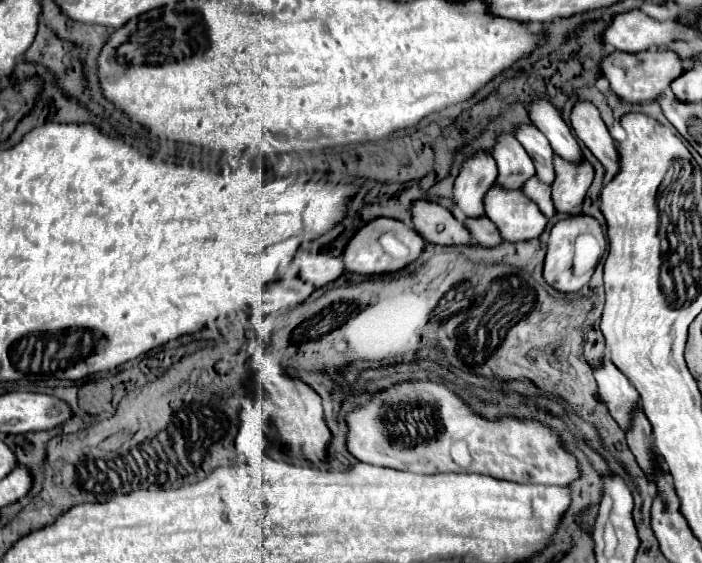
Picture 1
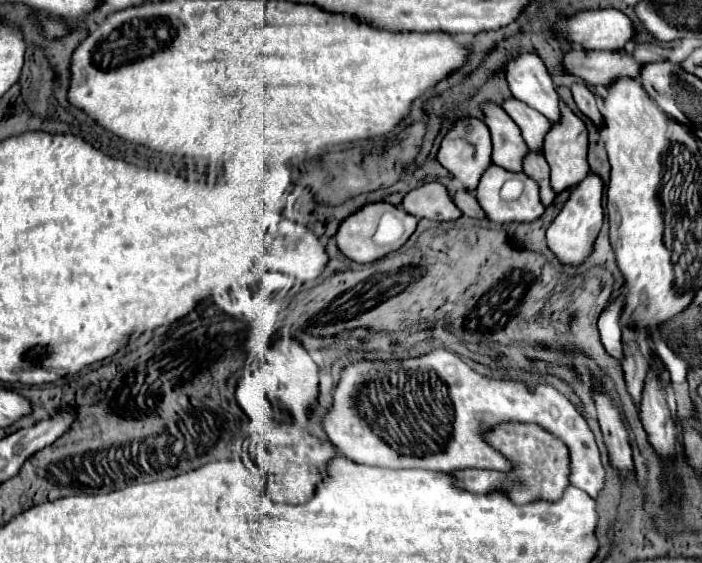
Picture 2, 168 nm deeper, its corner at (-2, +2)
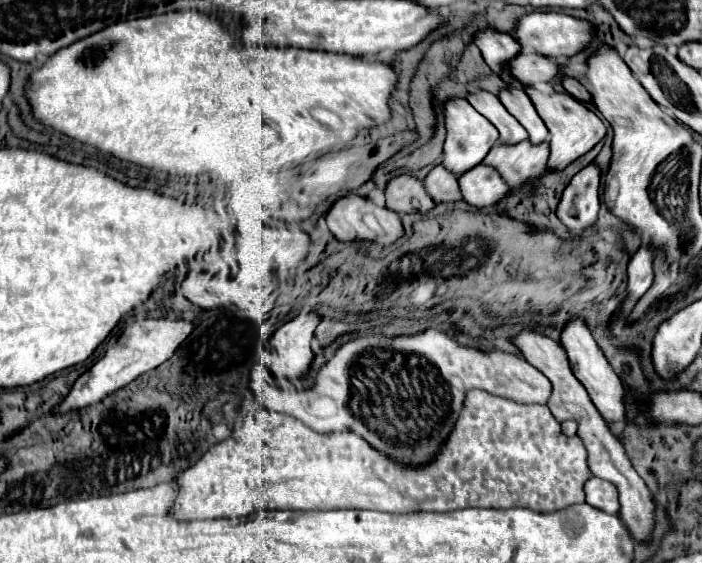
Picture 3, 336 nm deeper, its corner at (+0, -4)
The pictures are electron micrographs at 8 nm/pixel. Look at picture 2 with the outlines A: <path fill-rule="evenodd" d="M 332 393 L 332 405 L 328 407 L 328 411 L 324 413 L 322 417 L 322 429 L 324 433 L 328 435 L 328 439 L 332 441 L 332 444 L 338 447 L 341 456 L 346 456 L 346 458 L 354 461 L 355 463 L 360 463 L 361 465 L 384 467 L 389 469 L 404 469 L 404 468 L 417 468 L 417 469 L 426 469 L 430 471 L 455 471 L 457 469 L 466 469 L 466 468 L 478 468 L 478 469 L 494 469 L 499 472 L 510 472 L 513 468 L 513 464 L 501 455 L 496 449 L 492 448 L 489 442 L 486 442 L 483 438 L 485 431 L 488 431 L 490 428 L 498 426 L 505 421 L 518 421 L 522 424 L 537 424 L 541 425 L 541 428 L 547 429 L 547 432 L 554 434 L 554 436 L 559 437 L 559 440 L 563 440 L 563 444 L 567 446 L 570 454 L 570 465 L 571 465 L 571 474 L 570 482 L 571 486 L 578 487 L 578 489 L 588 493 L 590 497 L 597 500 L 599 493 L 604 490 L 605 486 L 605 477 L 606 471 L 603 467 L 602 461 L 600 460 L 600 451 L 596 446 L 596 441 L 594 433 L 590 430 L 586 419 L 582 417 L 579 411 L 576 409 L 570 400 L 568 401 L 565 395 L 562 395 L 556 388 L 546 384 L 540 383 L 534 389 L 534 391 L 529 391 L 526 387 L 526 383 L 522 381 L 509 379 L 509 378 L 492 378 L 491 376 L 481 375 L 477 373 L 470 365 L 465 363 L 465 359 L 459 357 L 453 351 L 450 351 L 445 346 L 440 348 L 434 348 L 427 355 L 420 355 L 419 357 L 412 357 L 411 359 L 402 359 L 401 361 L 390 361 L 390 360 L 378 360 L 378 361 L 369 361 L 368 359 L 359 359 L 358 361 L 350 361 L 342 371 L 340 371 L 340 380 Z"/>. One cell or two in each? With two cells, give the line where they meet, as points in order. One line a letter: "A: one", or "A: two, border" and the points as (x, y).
A: one

